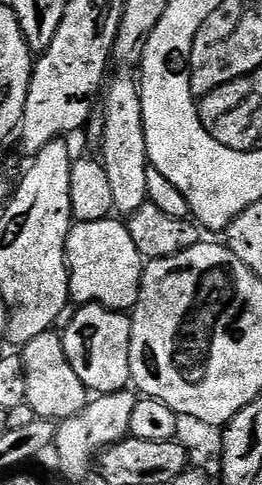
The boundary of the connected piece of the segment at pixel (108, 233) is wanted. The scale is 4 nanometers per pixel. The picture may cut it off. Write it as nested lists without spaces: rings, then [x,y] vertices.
[[[110,217],[70,227],[65,257],[69,264],[69,298],[74,304],[98,303],[113,311],[132,312],[141,295],[145,263],[139,249],[135,249],[135,241],[131,241],[128,226],[120,218]]]

